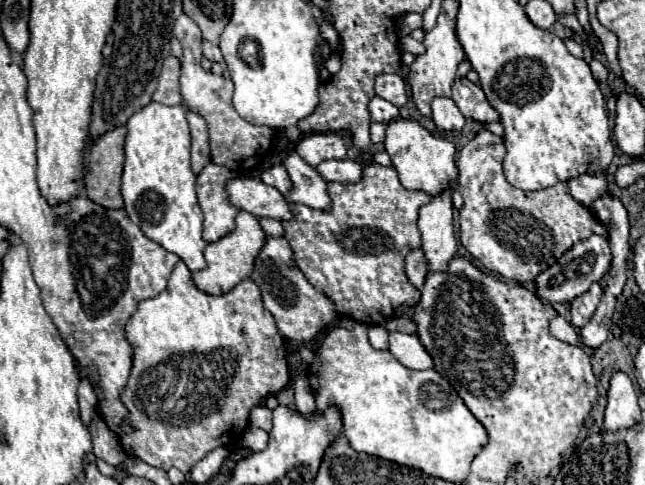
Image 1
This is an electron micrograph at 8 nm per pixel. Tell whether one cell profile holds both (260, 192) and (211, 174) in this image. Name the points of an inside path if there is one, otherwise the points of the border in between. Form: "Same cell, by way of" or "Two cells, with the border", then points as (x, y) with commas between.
Two cells, with the border (238, 175), (226, 183), (225, 192), (230, 203), (239, 210)

